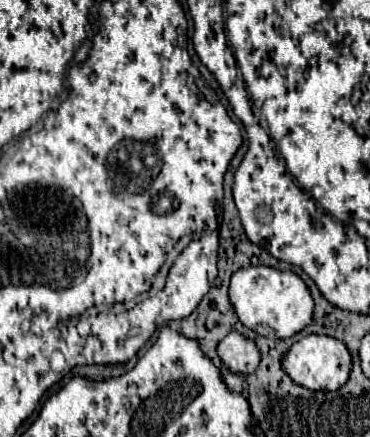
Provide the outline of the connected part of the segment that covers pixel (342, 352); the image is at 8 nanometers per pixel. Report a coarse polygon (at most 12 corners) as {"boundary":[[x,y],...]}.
{"boundary":[[306,335],[282,367],[302,387],[336,391],[352,355],[340,339]]}

